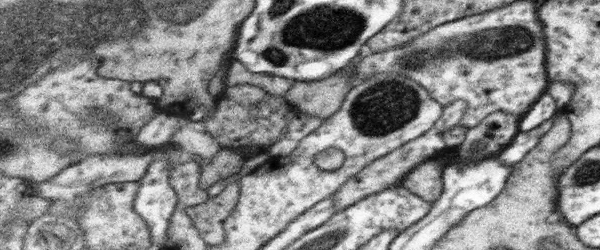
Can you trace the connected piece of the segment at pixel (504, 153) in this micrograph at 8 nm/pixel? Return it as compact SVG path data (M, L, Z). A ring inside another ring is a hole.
M557 112L553 118L528 131L518 131L515 138L499 152L501 161L507 166L521 162L539 144L541 137L553 126L554 119L559 118L561 112Z

